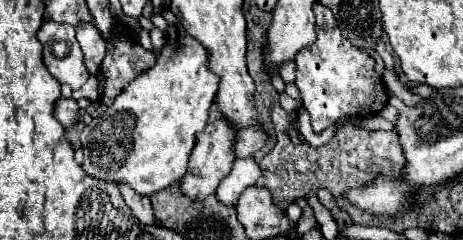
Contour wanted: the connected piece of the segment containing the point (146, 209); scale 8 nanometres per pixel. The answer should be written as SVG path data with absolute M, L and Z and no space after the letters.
M115 184L123 196L123 200L127 202L127 206L133 210L135 218L145 222L145 224L159 224L155 220L155 214L153 214L153 208L151 208L151 202L149 202L149 196L139 196L131 186L127 184Z

